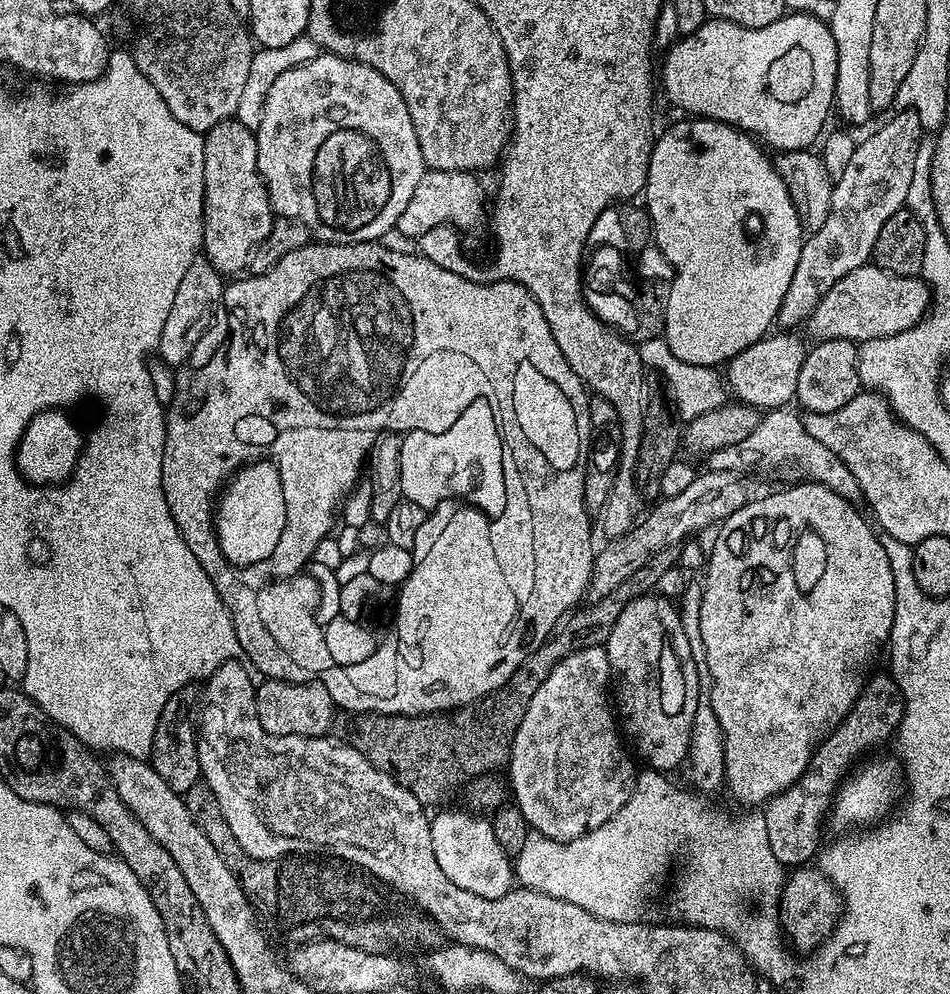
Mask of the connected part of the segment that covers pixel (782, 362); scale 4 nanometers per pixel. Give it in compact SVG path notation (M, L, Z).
M769 334L763 340L754 342L746 350L742 350L733 360L727 361L726 388L732 392L737 401L757 410L771 410L791 405L796 399L798 390L798 373L802 370L802 362L806 351L796 334Z

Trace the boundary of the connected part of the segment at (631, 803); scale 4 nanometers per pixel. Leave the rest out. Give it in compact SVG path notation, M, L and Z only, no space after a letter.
M644 770L636 777L636 785L630 794L630 798L626 802L626 806L622 806L622 810L618 810L618 814L614 814L614 818L610 818L610 822L602 822L602 826L598 826L598 830L594 830L590 834L586 834L582 838L574 838L567 840L565 844L557 840L546 838L542 834L529 831L526 842L522 845L520 853L514 856L514 876L521 888L532 888L535 892L546 894L550 898L558 898L562 902L572 902L578 906L582 906L582 910L586 910L590 914L594 914L603 920L617 920L619 924L636 922L641 919L640 912L644 912L648 908L648 899L652 896L652 891L656 888L656 883L667 874L672 868L672 863L676 863L680 867L680 873L676 876L676 889L672 892L672 904L676 907L676 912L683 923L694 928L709 928L710 930L718 930L723 932L725 936L735 937L736 931L743 926L744 920L752 919L758 927L764 932L777 931L778 928L778 905L780 903L780 892L784 888L786 879L786 868L778 862L778 858L774 858L774 854L770 850L770 838L766 838L766 822L763 815L754 813L752 810L744 810L741 816L731 816L728 812L723 812L720 808L715 808L712 804L707 804L700 796L695 796L692 792L683 792L680 788L675 788L668 781L667 775L661 774L655 770Z

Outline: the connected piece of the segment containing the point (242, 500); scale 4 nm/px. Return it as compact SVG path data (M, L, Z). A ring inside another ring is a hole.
M254 464L239 476L232 492L225 497L220 514L220 534L224 540L224 551L232 560L240 560L244 567L253 566L266 556L279 539L283 527L284 505L277 472L267 464Z

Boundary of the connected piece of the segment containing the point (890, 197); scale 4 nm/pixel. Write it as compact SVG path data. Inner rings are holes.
M899 109L896 115L849 153L845 170L833 183L825 225L804 241L794 278L790 280L790 287L776 315L776 324L784 327L781 329L792 330L799 323L805 323L826 290L851 270L869 263L882 226L897 210L905 207L924 129L914 110Z

